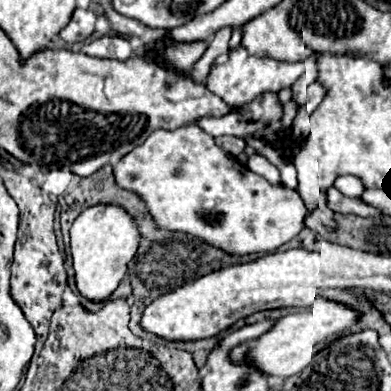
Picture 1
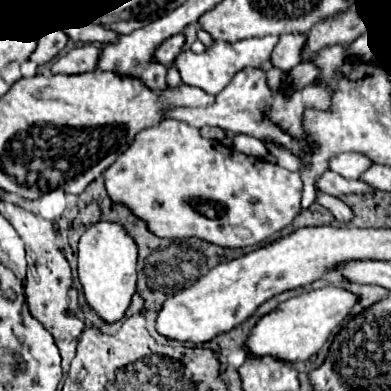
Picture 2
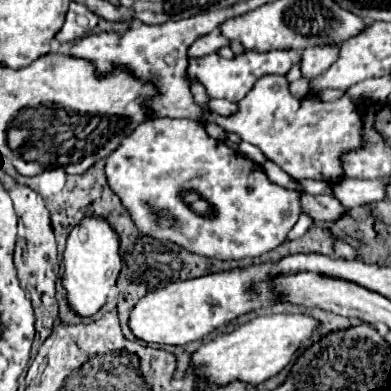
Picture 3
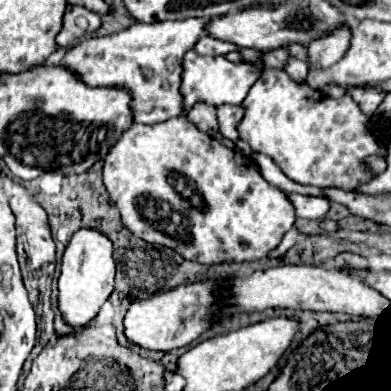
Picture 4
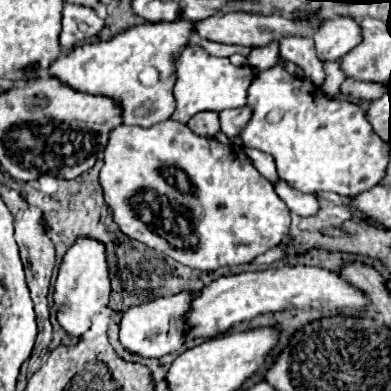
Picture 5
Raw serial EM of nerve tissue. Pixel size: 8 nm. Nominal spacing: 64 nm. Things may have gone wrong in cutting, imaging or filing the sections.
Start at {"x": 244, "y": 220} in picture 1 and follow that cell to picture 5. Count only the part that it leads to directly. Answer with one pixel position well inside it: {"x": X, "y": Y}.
{"x": 204, "y": 204}

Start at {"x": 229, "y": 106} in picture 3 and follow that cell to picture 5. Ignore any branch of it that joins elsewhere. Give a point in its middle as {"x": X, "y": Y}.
{"x": 232, "y": 121}

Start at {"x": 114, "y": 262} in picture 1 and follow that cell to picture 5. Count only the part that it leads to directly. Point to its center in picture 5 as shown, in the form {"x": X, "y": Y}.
{"x": 81, "y": 289}

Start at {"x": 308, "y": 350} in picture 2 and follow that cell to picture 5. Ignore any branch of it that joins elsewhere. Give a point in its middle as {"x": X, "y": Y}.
{"x": 211, "y": 372}

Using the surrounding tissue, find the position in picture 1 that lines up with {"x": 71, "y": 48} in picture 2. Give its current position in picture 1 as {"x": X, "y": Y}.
{"x": 100, "y": 36}

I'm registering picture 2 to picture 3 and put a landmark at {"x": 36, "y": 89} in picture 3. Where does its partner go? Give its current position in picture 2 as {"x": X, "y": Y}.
{"x": 20, "y": 119}

